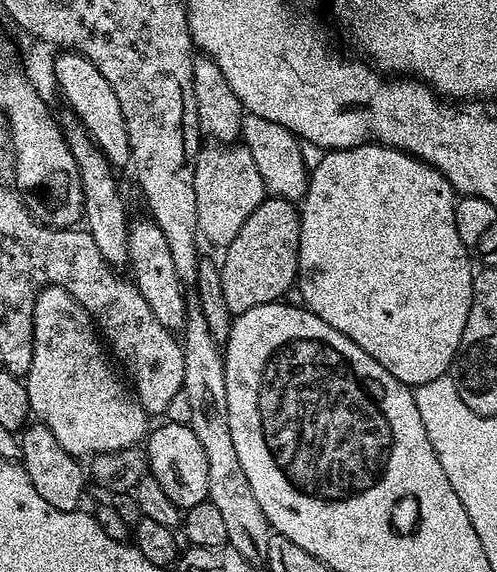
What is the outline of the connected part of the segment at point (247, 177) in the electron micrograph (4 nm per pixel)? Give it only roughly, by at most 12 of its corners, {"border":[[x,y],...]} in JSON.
{"border":[[205,145],[195,213],[210,248],[229,247],[266,198],[244,145]]}

